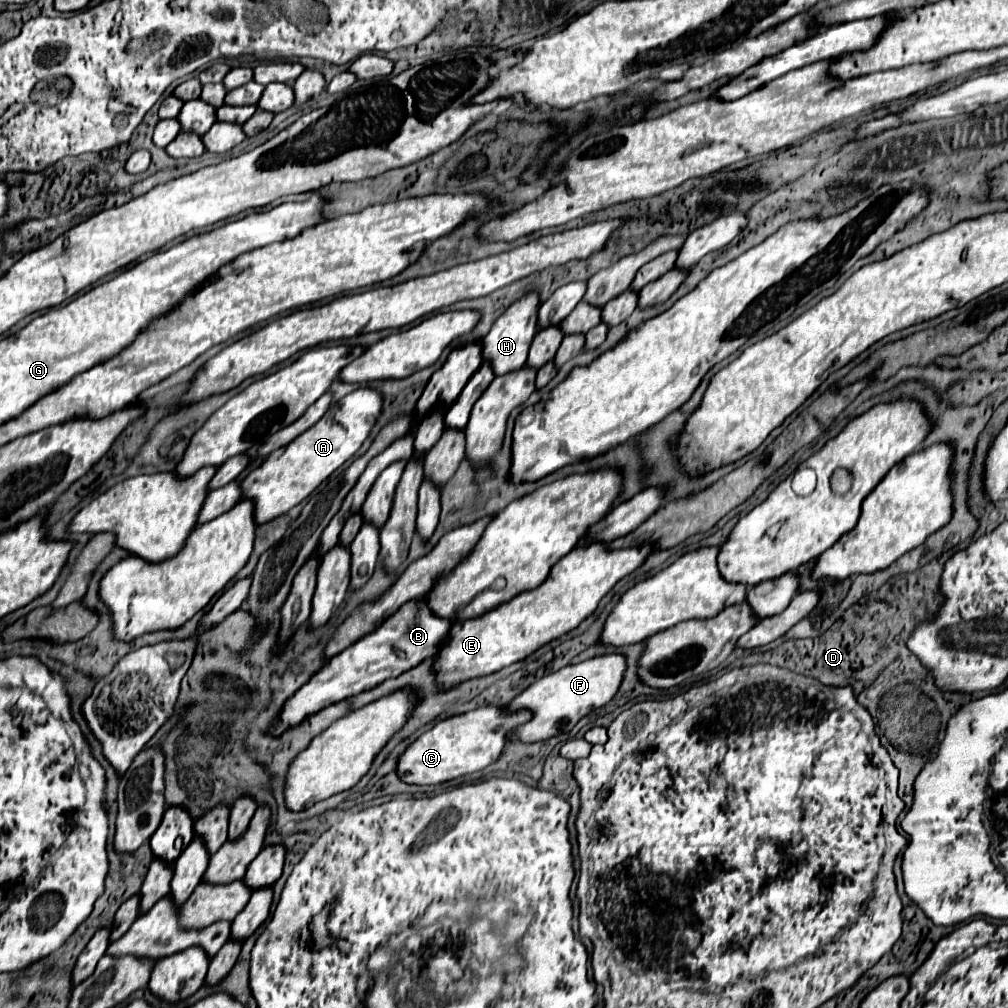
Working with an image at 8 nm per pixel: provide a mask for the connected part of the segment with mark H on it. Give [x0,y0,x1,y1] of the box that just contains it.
[484,293,538,375]

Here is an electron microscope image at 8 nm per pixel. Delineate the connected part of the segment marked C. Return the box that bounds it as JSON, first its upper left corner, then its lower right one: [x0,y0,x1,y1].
[396,707,530,785]

